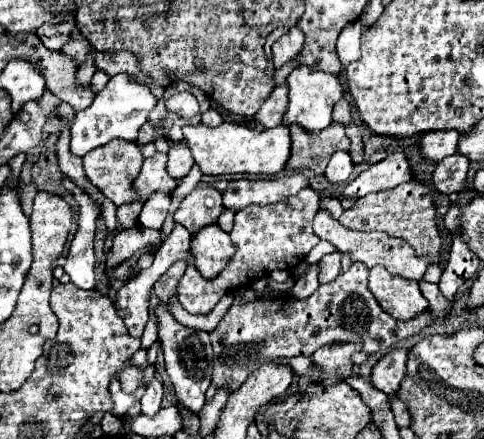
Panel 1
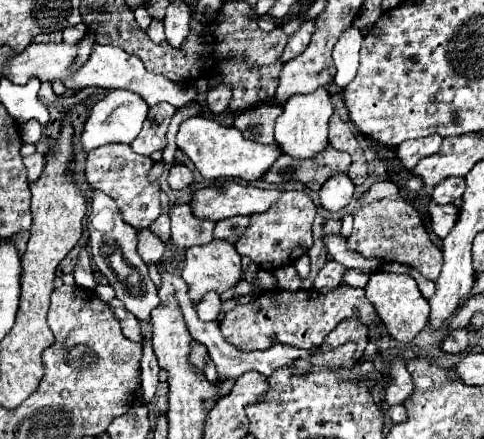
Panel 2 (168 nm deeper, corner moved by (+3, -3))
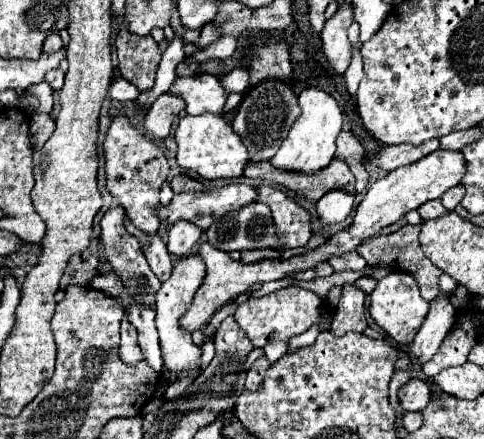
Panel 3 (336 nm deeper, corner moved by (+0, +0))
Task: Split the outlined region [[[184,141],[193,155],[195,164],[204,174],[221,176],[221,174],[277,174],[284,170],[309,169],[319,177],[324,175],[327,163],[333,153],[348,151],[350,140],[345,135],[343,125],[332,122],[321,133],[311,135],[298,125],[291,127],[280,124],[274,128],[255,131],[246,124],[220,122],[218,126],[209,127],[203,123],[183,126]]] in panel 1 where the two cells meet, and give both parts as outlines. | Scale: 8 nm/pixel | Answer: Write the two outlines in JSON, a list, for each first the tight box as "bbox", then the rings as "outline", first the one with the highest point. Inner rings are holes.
[{"bbox":[183,122,291,174],"outline":[[[220,122],[209,127],[203,123],[183,126],[184,141],[193,155],[195,164],[204,174],[277,174],[285,169],[291,151],[290,127],[280,124],[274,128],[255,131],[246,124]]]},{"bbox":[286,122,350,177],"outline":[[[332,122],[321,133],[311,135],[298,125],[291,125],[291,151],[286,170],[309,169],[319,177],[324,175],[333,153],[348,151],[350,140],[343,125]]]}]

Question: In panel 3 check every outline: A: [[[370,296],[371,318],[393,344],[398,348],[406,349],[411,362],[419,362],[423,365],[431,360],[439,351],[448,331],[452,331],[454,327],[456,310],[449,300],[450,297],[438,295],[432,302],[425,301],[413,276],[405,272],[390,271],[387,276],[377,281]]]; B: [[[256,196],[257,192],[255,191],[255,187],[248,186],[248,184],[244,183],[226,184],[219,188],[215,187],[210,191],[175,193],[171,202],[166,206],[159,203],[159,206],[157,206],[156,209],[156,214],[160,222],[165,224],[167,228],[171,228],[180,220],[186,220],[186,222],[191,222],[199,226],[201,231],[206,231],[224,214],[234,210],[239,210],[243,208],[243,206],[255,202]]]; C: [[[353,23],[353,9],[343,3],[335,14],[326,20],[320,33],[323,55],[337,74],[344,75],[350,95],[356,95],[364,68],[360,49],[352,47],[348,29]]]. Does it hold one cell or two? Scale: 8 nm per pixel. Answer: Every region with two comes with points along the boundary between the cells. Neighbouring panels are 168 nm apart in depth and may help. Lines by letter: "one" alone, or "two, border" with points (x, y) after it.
A: two, border (430, 302), (424, 319), (406, 349)
B: one
C: two, border (352, 47), (350, 63), (344, 75)

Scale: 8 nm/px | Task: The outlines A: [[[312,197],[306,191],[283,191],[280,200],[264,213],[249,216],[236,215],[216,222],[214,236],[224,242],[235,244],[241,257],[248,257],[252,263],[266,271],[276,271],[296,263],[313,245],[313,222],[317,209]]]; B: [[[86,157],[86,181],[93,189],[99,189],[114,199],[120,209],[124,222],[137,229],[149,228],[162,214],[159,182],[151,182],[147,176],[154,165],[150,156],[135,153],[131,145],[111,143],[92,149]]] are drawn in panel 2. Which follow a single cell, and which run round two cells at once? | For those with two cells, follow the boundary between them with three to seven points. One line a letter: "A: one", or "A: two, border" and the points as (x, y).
A: two, border (249, 216), (248, 225), (236, 243)
B: one

